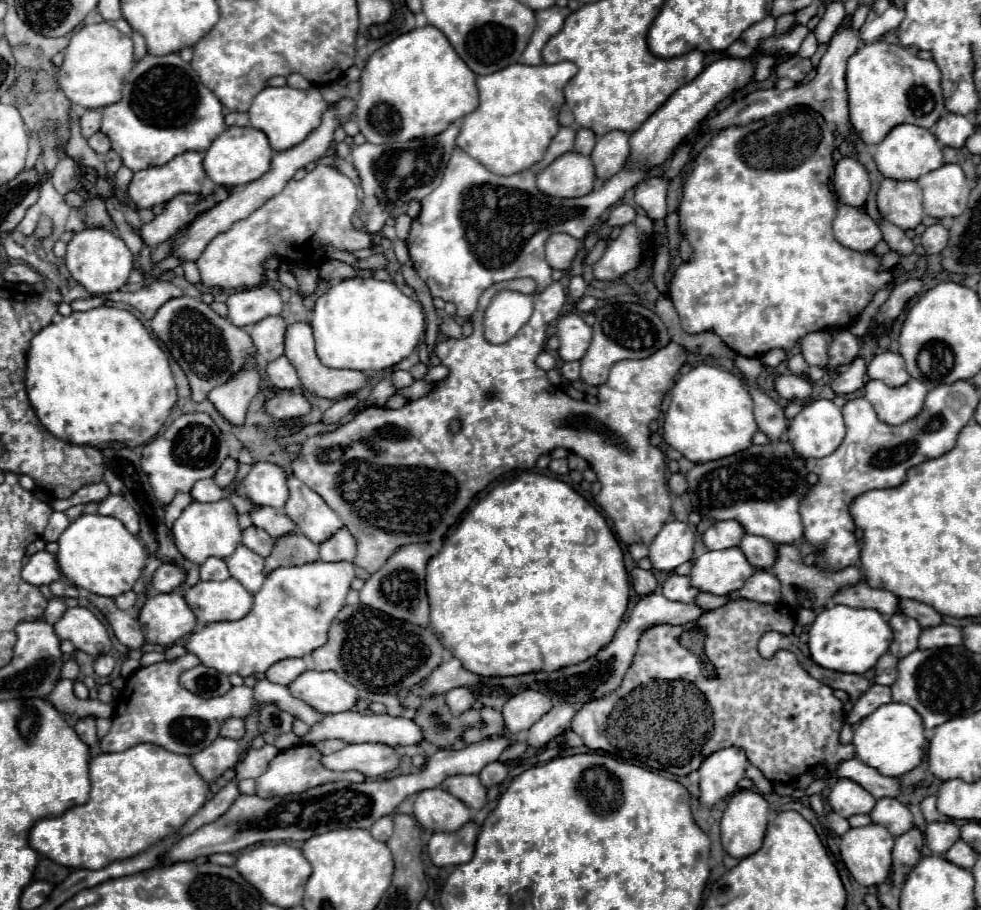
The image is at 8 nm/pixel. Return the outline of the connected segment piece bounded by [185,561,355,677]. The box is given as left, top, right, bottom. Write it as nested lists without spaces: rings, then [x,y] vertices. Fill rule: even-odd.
[[[307,563],[301,567],[279,567],[267,575],[259,593],[255,593],[253,609],[239,621],[209,623],[187,637],[187,651],[197,655],[203,665],[213,667],[225,675],[237,673],[249,677],[253,673],[265,673],[273,663],[289,657],[305,657],[317,647],[327,643],[327,631],[345,605],[349,585],[355,579],[355,569],[351,563]]]

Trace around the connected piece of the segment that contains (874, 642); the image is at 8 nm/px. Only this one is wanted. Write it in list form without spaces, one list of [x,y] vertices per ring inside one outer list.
[[[833,605],[821,611],[815,623],[809,629],[809,651],[817,665],[841,671],[841,673],[859,673],[863,675],[881,655],[887,653],[889,643],[893,639],[893,631],[889,623],[881,617],[879,611],[873,609],[853,609],[847,605]]]

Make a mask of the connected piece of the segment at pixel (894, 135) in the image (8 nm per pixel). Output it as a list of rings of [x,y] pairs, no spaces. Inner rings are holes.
[[[897,125],[877,147],[875,147],[875,163],[877,169],[883,173],[887,179],[919,179],[921,175],[935,171],[937,167],[943,165],[943,153],[941,145],[935,139],[935,135],[929,129],[917,127],[917,125]]]

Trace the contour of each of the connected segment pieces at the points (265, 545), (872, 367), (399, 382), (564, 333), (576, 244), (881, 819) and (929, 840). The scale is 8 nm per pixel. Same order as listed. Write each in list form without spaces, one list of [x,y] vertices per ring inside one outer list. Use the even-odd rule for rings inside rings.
[[[251,525],[249,529],[243,531],[243,545],[249,547],[253,553],[261,555],[261,557],[267,557],[271,553],[273,543],[275,543],[273,537],[267,531],[259,529],[259,527],[253,527]]]
[[[891,351],[875,355],[867,367],[867,375],[871,379],[883,381],[889,387],[901,387],[911,379],[905,371],[905,361],[901,359],[901,355]]]
[[[395,371],[393,373],[393,385],[397,387],[397,389],[405,389],[405,387],[409,387],[409,385],[413,385],[413,375],[409,373],[409,371]]]
[[[569,313],[557,323],[559,357],[563,361],[579,361],[591,345],[591,327],[575,313]]]
[[[565,233],[551,235],[545,245],[545,259],[553,269],[565,271],[565,269],[569,269],[579,247],[581,247],[581,241],[573,239],[571,235],[565,235]]]
[[[879,799],[871,811],[871,819],[873,823],[883,825],[895,837],[915,827],[913,813],[905,803],[899,803],[897,799]]]
[[[929,823],[925,829],[925,843],[935,855],[943,855],[959,839],[959,827],[955,823]]]

